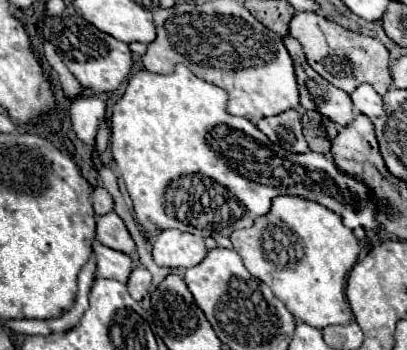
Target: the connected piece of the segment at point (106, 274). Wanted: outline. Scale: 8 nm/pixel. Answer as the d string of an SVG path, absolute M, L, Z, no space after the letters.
M100 242L92 244L96 256L96 276L98 278L114 278L122 284L128 280L132 272L132 260L128 254L102 246Z

